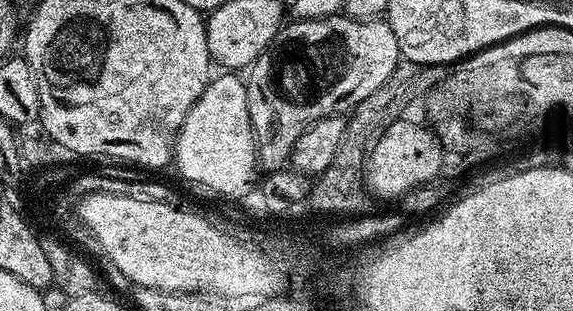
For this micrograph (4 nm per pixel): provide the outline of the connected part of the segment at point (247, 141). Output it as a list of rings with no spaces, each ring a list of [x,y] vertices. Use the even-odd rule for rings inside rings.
[[[238,74],[218,75],[211,79],[192,110],[188,110],[188,118],[184,118],[184,126],[178,131],[178,141],[174,144],[173,163],[178,164],[178,172],[184,179],[191,180],[194,184],[203,184],[222,196],[241,198],[255,183],[254,172],[259,171],[258,149],[254,143],[252,122],[248,118],[246,82]]]

